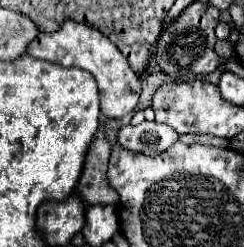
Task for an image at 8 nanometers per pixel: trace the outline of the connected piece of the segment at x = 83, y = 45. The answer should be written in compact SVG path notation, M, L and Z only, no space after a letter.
M64 21L60 31L56 33L40 33L26 49L28 55L36 59L50 61L60 67L78 67L84 71L90 71L98 83L100 91L100 109L104 117L124 117L126 113L134 111L138 97L140 97L140 77L130 69L124 55L118 51L118 47L104 37L94 27L88 27L84 23L76 21Z

